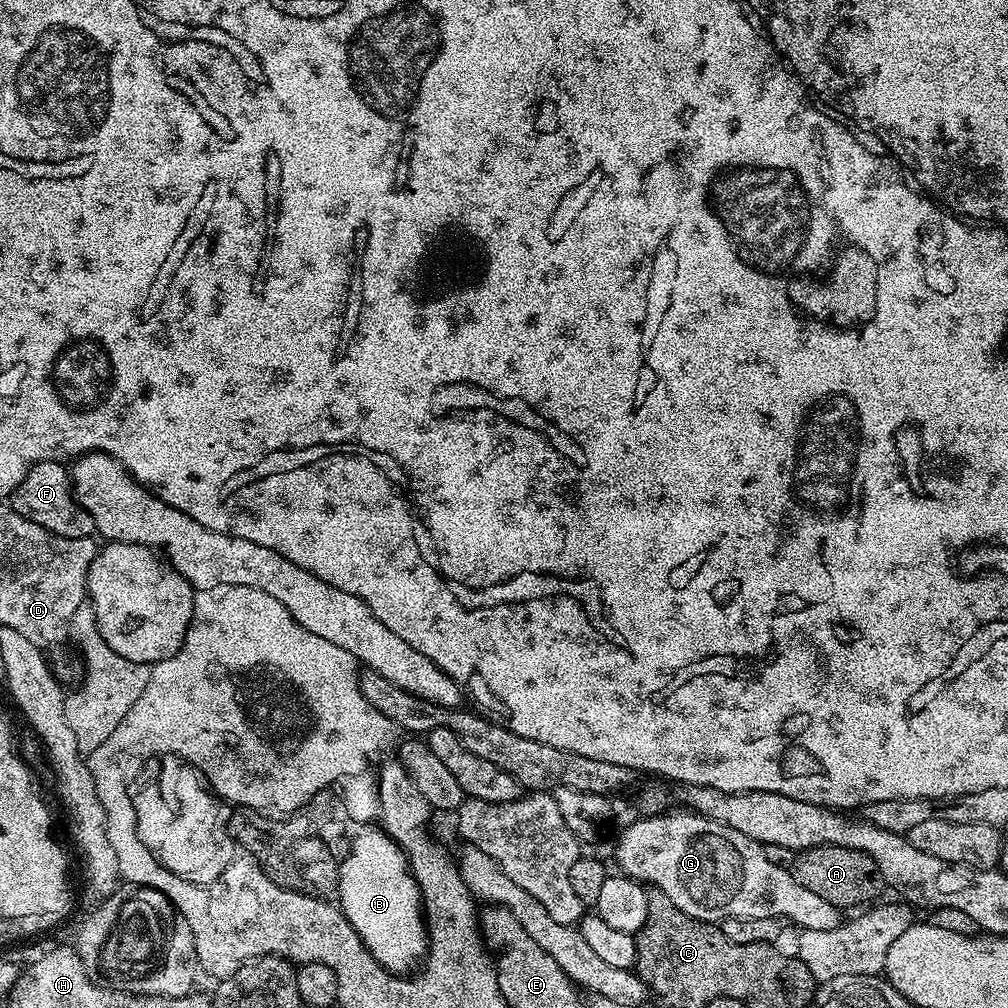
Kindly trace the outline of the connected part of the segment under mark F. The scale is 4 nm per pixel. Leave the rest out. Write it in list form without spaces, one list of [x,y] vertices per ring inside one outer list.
[[[47,460],[32,465],[28,469],[26,478],[22,478],[16,491],[12,493],[10,507],[18,510],[22,518],[30,518],[30,522],[38,522],[38,526],[62,538],[86,538],[96,532],[94,518],[90,518],[90,514],[86,514],[84,507],[76,501],[69,469],[60,462]]]

